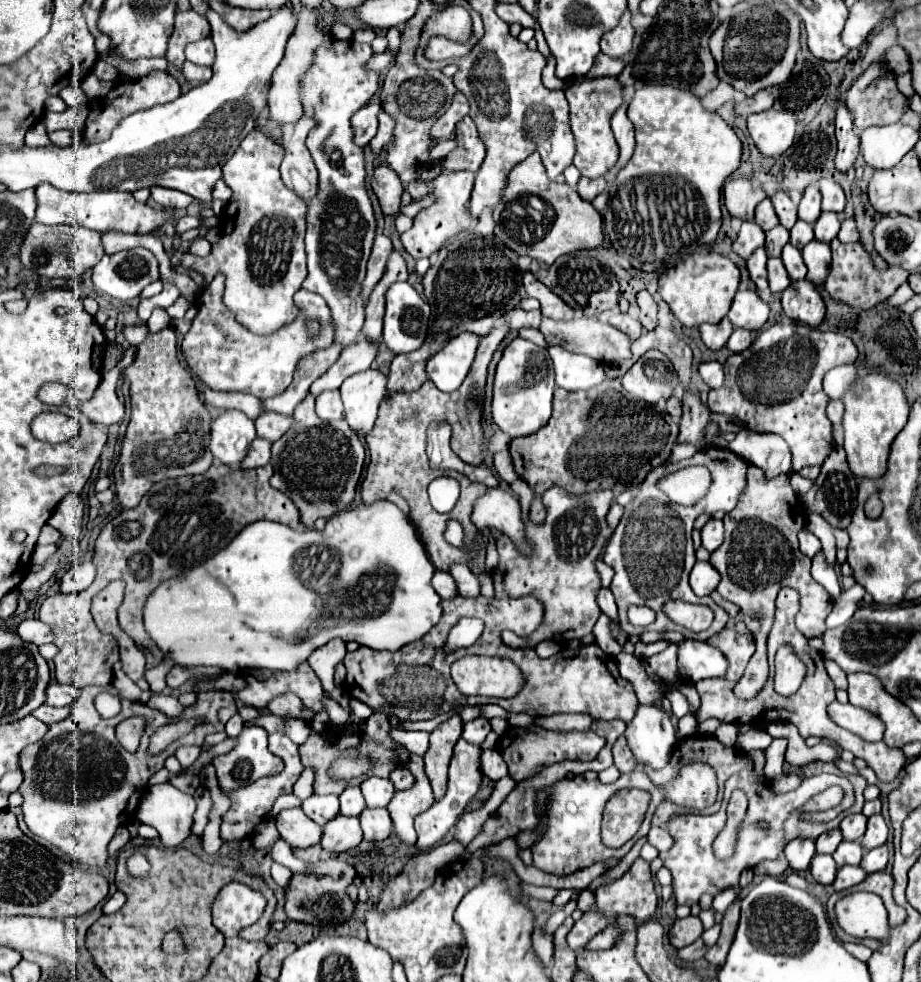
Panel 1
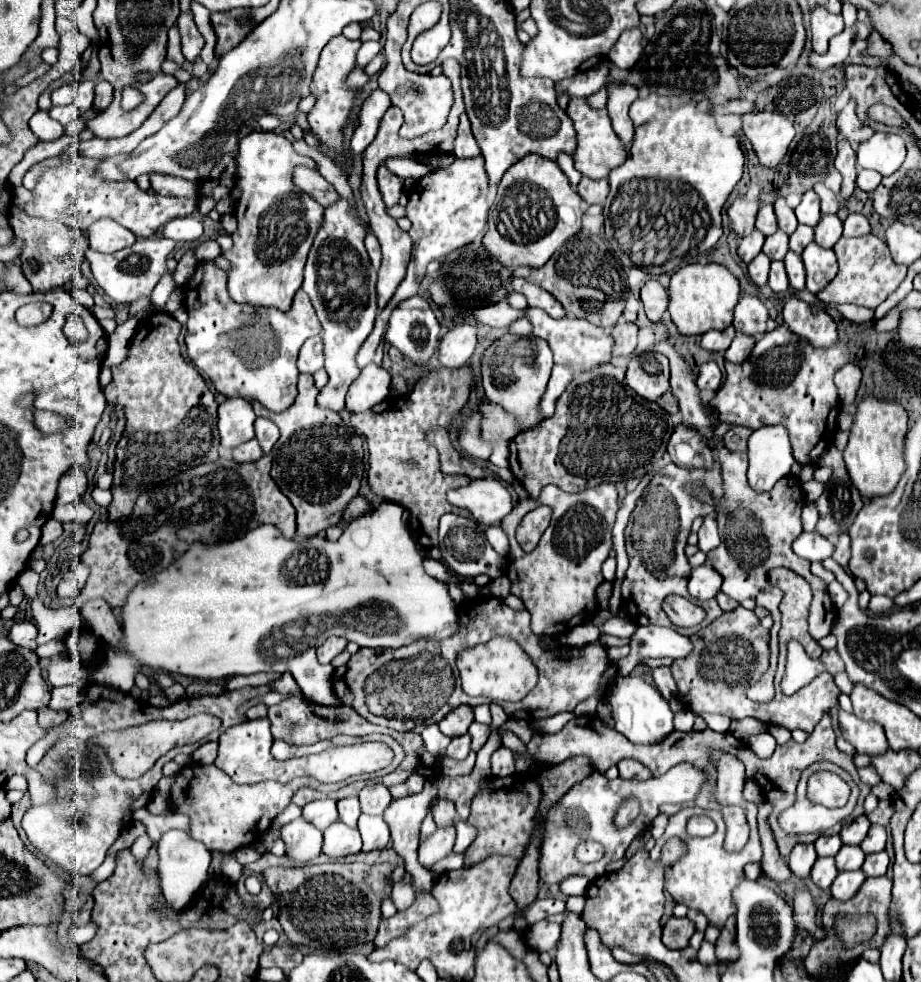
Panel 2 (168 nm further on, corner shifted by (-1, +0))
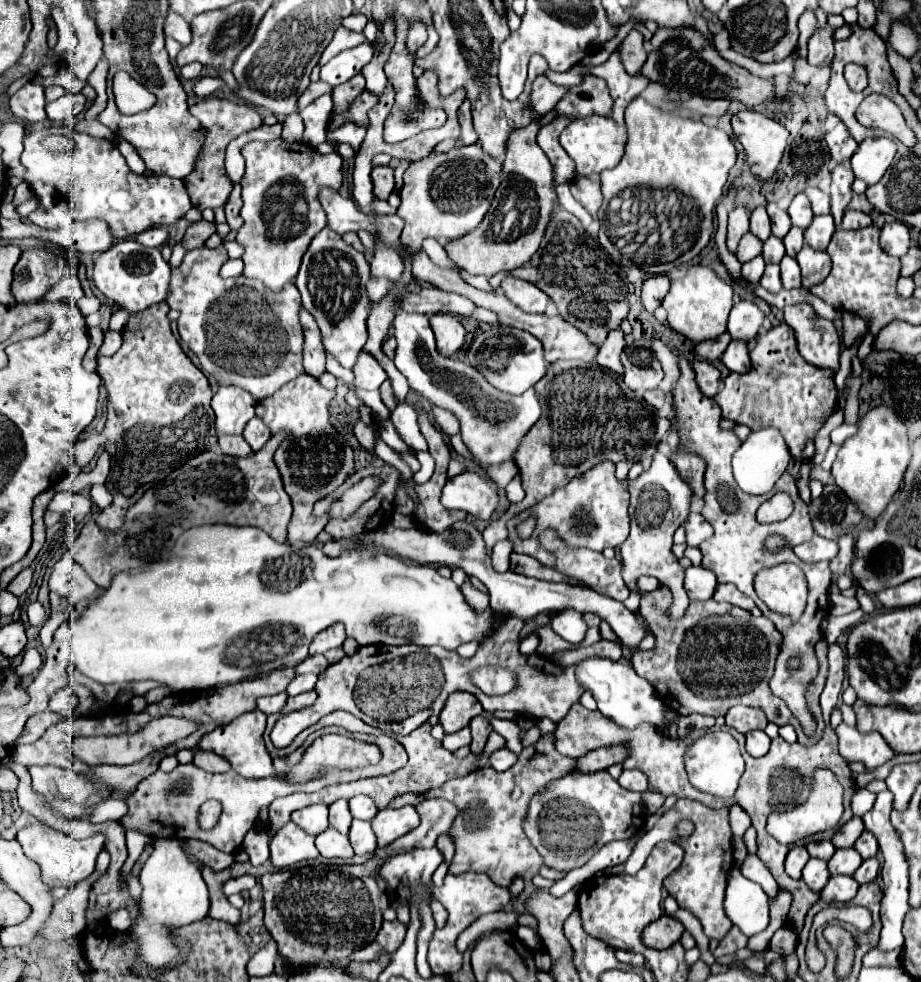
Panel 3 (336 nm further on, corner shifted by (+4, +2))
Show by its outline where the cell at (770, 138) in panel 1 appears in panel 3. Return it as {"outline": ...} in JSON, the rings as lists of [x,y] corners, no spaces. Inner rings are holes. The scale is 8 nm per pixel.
{"outline":[[[754,110],[734,114],[732,128],[734,136],[742,142],[746,150],[746,160],[752,172],[762,180],[774,176],[788,144],[790,132],[776,120]]]}

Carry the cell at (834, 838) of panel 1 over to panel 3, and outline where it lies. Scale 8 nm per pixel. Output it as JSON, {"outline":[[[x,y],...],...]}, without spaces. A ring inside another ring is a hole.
{"outline":[[[820,840],[820,842],[808,842],[806,850],[810,856],[814,858],[822,858],[822,860],[830,860],[834,854],[834,844],[830,840]]]}

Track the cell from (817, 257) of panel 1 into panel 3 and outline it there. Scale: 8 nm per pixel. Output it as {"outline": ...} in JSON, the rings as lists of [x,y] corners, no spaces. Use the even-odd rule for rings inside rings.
{"outline":[[[808,244],[802,246],[796,260],[802,268],[802,286],[808,290],[816,284],[822,284],[826,280],[826,276],[830,274],[830,268],[832,268],[830,256],[826,252],[818,252],[818,250],[810,248]]]}

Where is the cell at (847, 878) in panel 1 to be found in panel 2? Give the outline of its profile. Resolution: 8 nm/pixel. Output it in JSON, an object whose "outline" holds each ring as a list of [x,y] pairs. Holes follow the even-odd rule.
{"outline":[[[857,870],[857,872],[839,872],[839,876],[831,884],[831,894],[833,894],[835,900],[847,902],[857,894],[857,890],[861,888],[863,882],[865,882],[865,874],[861,870]]]}

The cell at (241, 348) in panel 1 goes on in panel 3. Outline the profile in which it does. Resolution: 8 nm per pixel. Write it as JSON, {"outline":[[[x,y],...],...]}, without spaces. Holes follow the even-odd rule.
{"outline":[[[222,246],[186,252],[180,268],[172,270],[172,296],[166,302],[180,310],[178,334],[182,342],[198,356],[200,366],[216,378],[218,386],[238,386],[260,402],[304,372],[300,292],[294,284],[286,284],[282,292],[274,294],[262,282],[244,276],[222,280],[218,270],[226,260]]]}

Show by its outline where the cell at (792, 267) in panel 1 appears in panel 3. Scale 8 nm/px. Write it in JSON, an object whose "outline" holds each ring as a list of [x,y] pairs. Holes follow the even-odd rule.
{"outline":[[[784,256],[782,262],[780,262],[780,268],[782,268],[782,284],[784,284],[786,290],[802,286],[802,282],[800,282],[800,266],[798,266],[796,258]]]}

